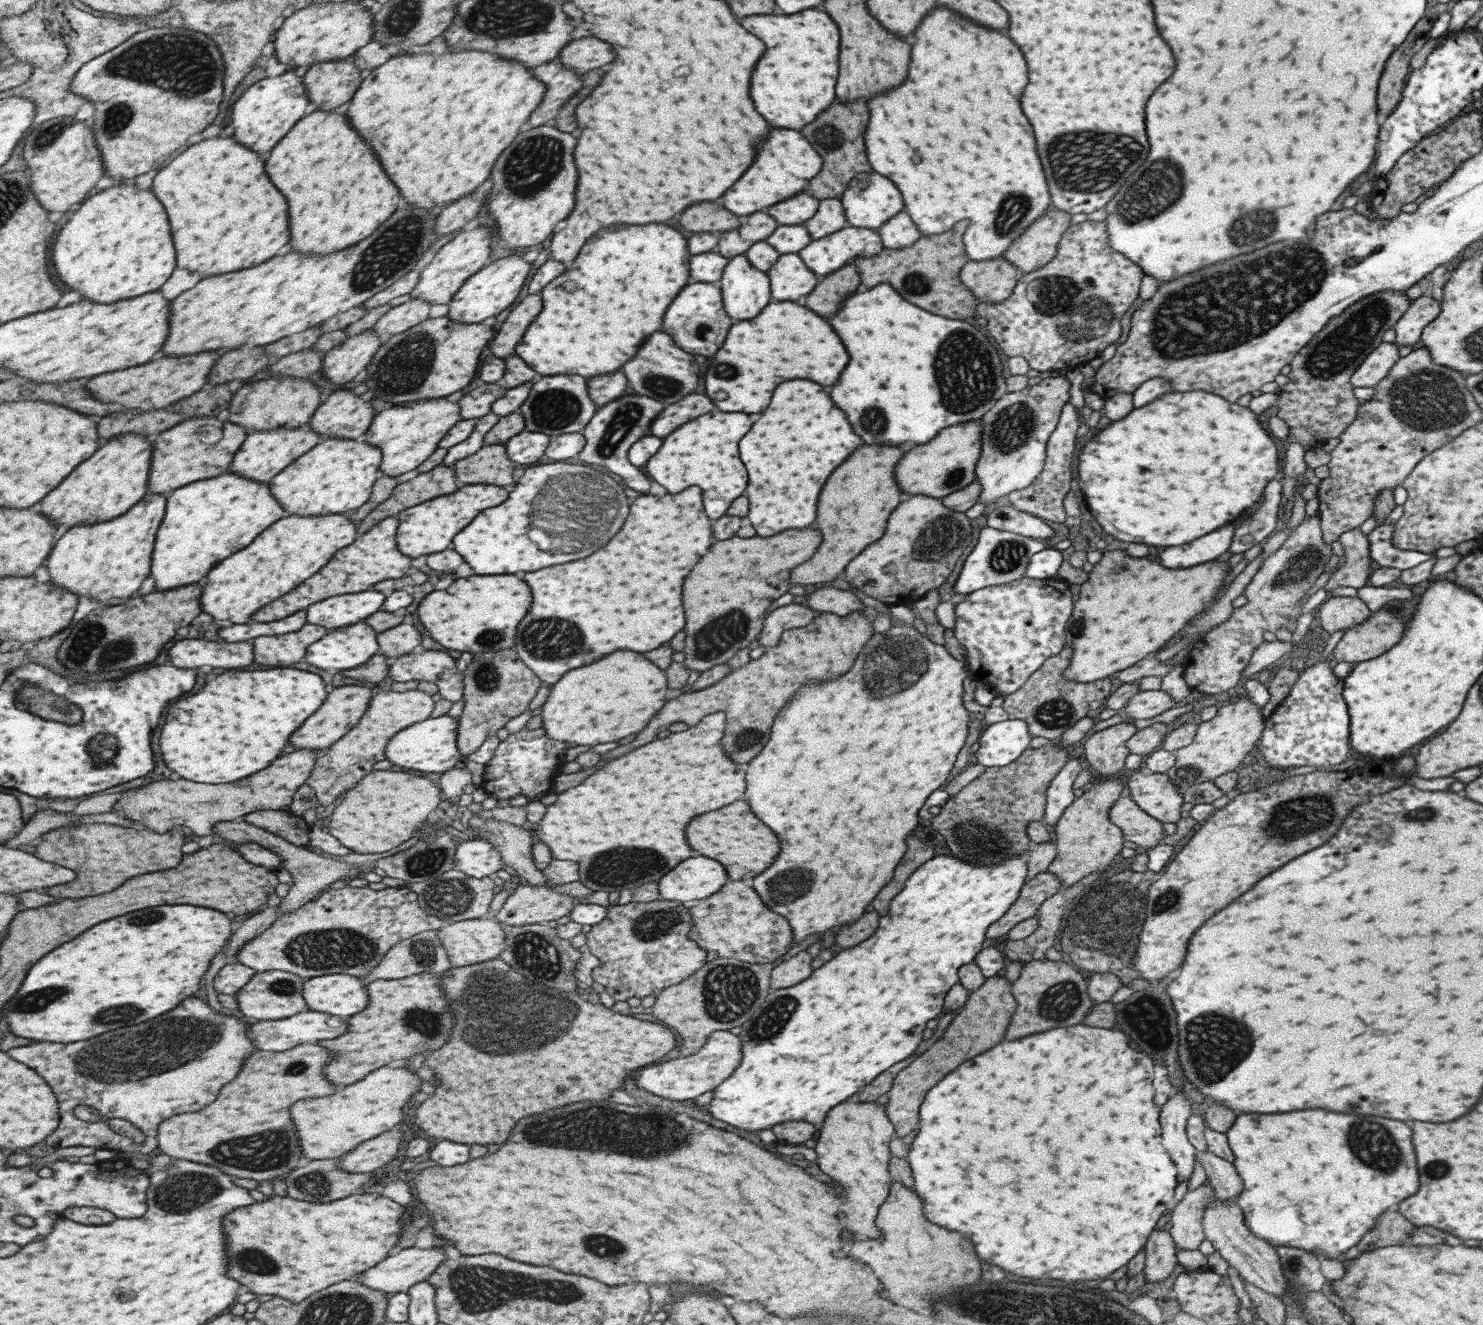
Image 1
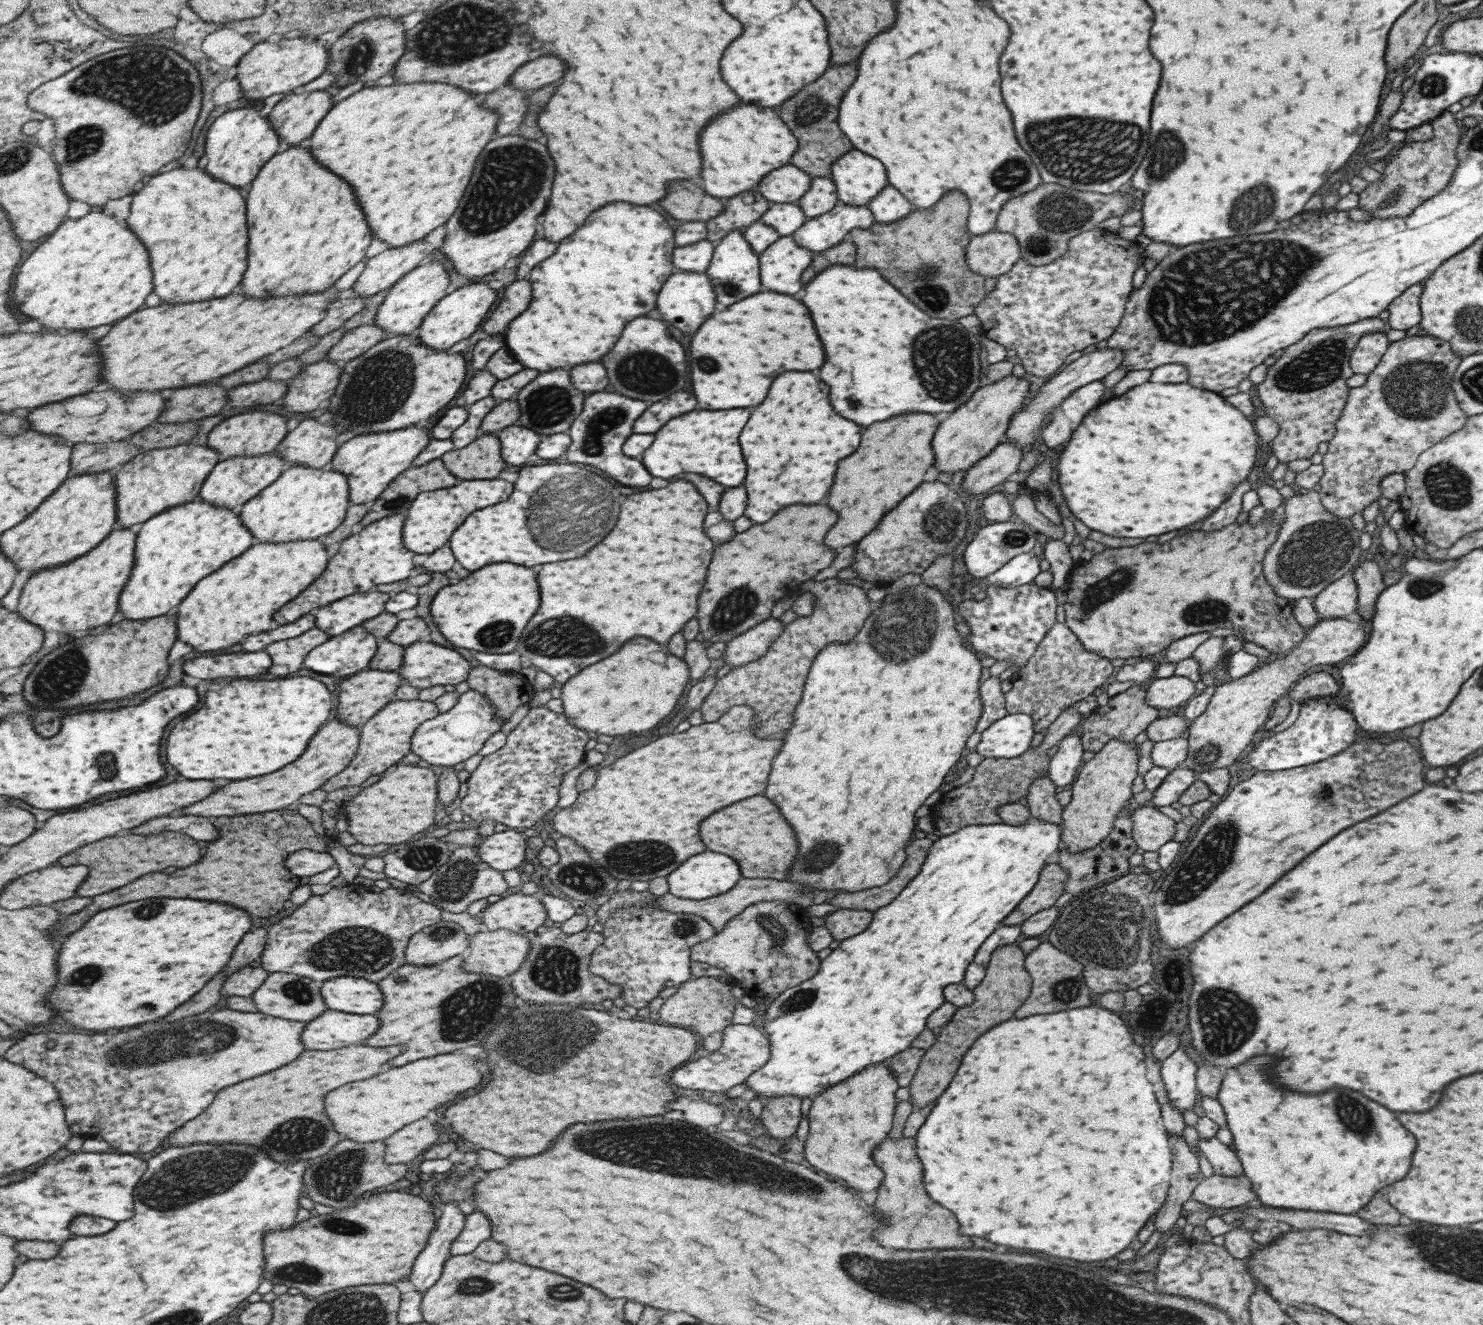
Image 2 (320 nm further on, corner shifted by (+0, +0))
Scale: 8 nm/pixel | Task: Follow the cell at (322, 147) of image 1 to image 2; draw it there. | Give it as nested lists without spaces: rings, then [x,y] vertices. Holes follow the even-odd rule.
[[[285,146],[283,150],[261,169],[247,197],[247,210],[251,210],[249,269],[238,290],[253,298],[325,292],[333,288],[333,284],[351,268],[356,268],[359,262],[365,260],[373,242],[371,228],[357,204],[353,188],[343,178],[321,166],[310,147]]]

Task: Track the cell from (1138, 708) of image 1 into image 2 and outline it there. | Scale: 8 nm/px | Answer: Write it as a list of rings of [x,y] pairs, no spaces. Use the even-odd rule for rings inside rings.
[[[1171,675],[1156,678],[1146,689],[1144,701],[1147,706],[1175,711],[1183,702],[1189,701],[1195,694],[1194,682],[1182,676]]]

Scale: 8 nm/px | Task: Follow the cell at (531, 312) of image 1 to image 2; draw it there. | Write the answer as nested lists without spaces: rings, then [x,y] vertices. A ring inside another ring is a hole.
[[[515,279],[509,285],[501,287],[503,295],[497,300],[495,308],[488,312],[479,328],[487,335],[497,334],[505,330],[505,326],[527,308],[531,300],[531,290],[527,280]]]

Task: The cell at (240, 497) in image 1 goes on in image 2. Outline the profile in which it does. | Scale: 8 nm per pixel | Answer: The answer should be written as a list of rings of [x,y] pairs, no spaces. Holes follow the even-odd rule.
[[[201,499],[163,511],[138,527],[137,533],[138,546],[135,551],[137,562],[129,584],[123,589],[119,608],[125,619],[140,621],[163,616],[175,606],[178,607],[191,595],[198,582],[219,571],[226,566],[227,562],[260,543],[250,531],[250,527],[246,526],[239,509],[229,510],[225,507],[215,507],[207,503],[207,500]]]

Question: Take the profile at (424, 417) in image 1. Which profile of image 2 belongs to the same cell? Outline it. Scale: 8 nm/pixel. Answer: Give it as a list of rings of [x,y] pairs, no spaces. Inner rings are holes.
[[[408,426],[406,429],[361,435],[343,443],[329,470],[342,472],[350,478],[352,505],[363,505],[375,501],[383,489],[413,465],[414,458],[430,444],[430,432],[423,427]]]

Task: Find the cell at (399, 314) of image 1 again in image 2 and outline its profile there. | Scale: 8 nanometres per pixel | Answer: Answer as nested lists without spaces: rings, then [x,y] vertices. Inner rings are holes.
[[[373,322],[349,329],[343,338],[329,351],[327,359],[333,362],[349,362],[379,344],[386,338],[385,332]]]

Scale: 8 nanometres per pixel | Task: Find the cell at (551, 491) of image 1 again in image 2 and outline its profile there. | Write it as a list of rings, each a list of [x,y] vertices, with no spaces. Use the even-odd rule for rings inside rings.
[[[575,464],[525,465],[517,474],[517,479],[512,484],[512,494],[505,502],[475,510],[451,534],[449,548],[461,568],[473,572],[493,562],[513,562],[529,568],[537,564],[579,558],[611,530],[619,512],[619,490],[615,490],[615,486],[607,482],[607,478],[591,478],[591,470],[583,470],[583,466]]]

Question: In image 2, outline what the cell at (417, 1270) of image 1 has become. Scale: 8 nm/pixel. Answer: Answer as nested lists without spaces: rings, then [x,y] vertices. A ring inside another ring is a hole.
[[[471,1212],[465,1218],[465,1226],[463,1226],[459,1238],[455,1238],[451,1243],[450,1254],[455,1256],[470,1253],[475,1248],[475,1244],[489,1238],[489,1232],[491,1232],[491,1226],[489,1226],[485,1214]]]

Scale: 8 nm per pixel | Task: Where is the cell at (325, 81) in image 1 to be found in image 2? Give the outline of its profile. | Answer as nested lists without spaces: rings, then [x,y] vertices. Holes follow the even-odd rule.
[[[327,89],[302,94],[289,93],[274,106],[268,118],[285,146],[299,146],[311,138],[321,121],[335,106],[334,94]]]

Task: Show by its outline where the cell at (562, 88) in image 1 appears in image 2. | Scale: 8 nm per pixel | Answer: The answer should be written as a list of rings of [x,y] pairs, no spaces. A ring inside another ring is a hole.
[[[505,85],[482,96],[482,106],[494,110],[498,116],[494,128],[495,136],[507,136],[515,132],[527,110],[527,94],[529,92]]]

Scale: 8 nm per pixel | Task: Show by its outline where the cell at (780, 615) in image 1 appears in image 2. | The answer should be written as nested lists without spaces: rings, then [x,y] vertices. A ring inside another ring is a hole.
[[[763,620],[761,624],[733,637],[729,643],[724,643],[721,660],[731,668],[747,664],[763,656],[769,644],[781,634],[781,630],[783,626],[777,620]]]

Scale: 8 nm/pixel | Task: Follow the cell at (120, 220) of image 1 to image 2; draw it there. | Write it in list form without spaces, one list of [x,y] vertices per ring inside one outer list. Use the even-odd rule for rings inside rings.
[[[92,208],[92,210],[80,219],[67,219],[51,234],[51,238],[44,242],[33,254],[31,258],[24,258],[23,266],[18,268],[19,282],[15,282],[15,304],[19,307],[19,312],[27,315],[27,318],[34,318],[42,324],[43,328],[57,331],[87,330],[87,328],[97,328],[106,324],[114,324],[123,320],[126,316],[137,312],[143,308],[147,302],[147,297],[154,292],[154,276],[151,266],[149,266],[149,252],[147,248],[139,242],[139,236],[135,235],[134,230],[130,229],[130,223],[125,218],[116,218],[114,214],[107,213],[103,208]]]

